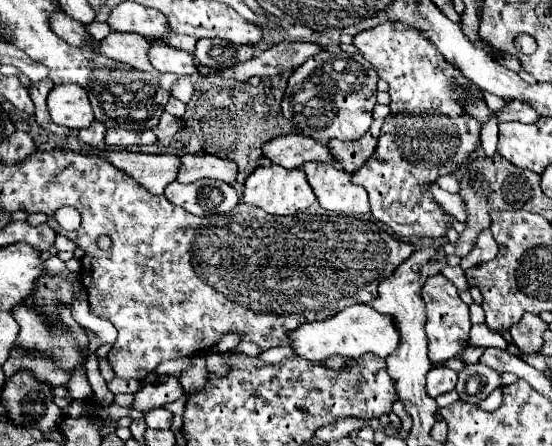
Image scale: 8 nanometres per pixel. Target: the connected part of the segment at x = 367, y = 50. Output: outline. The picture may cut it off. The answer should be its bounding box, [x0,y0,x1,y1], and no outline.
[352,20,482,236]

